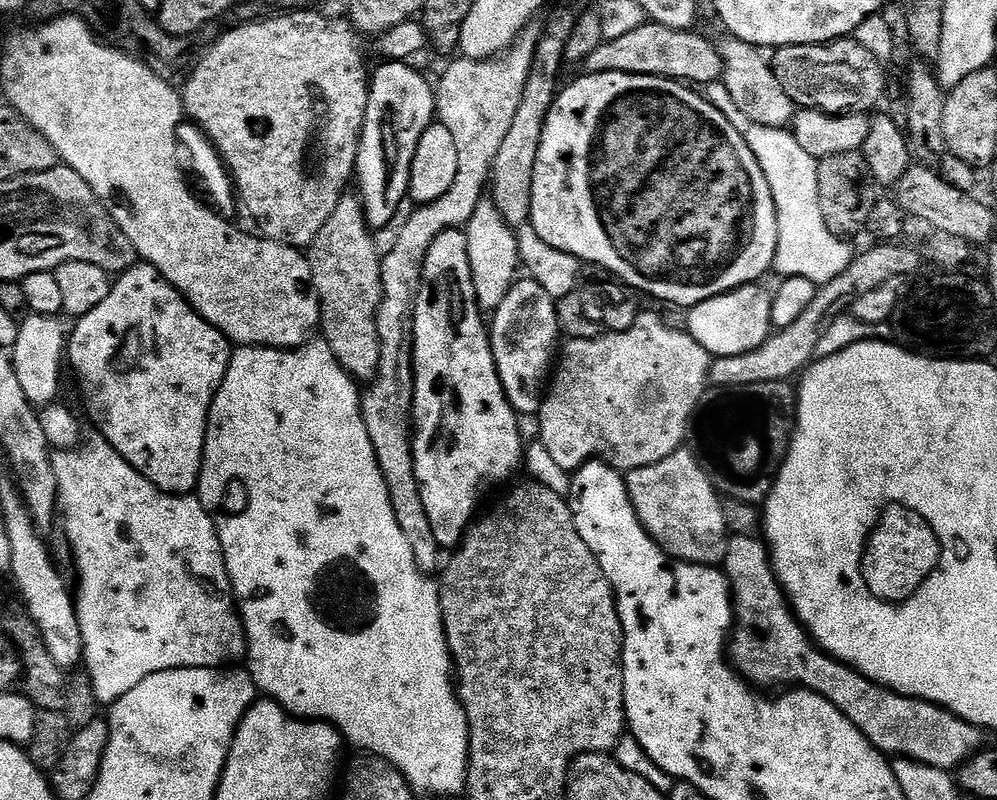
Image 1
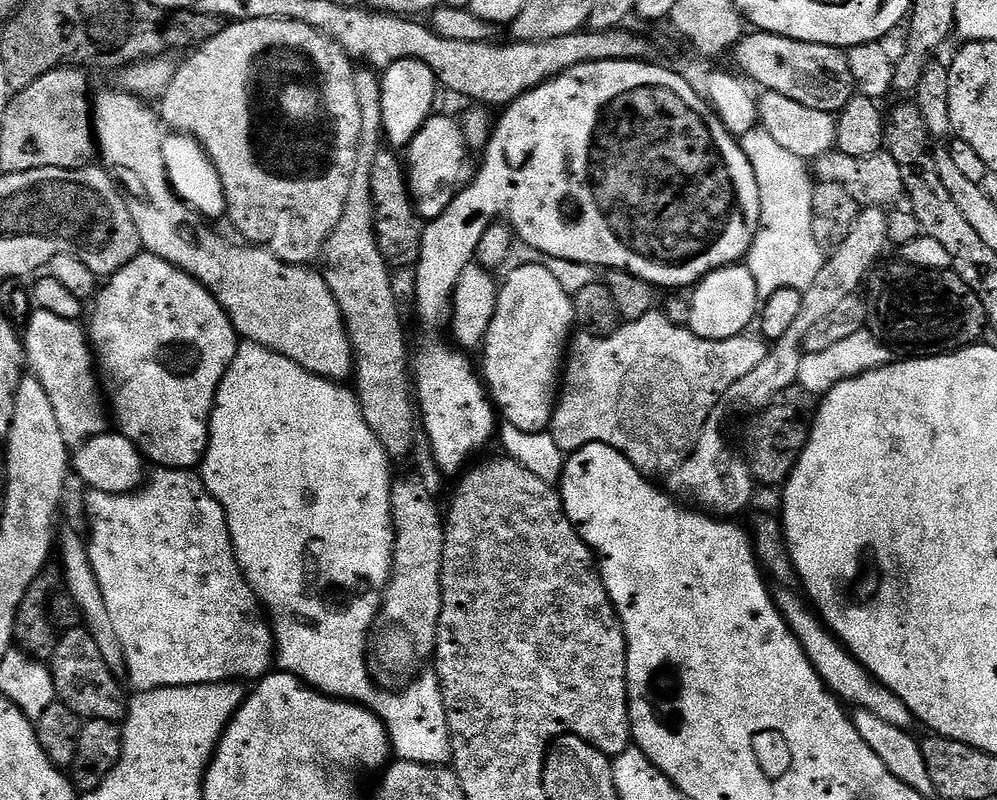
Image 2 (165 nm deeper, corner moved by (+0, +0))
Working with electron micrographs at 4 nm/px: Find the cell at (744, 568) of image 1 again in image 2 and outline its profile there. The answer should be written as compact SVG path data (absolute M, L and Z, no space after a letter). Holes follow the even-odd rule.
M780 590L775 593L776 607L779 608L782 618L790 626L792 636L798 638L806 658L814 666L814 670L822 678L829 692L837 700L856 710L870 710L877 718L890 722L890 726L911 729L914 724L912 711L898 698L898 694L891 692L876 677L871 676L867 670L853 658L852 653L832 635L819 615L812 613L804 606L805 601L792 590Z

